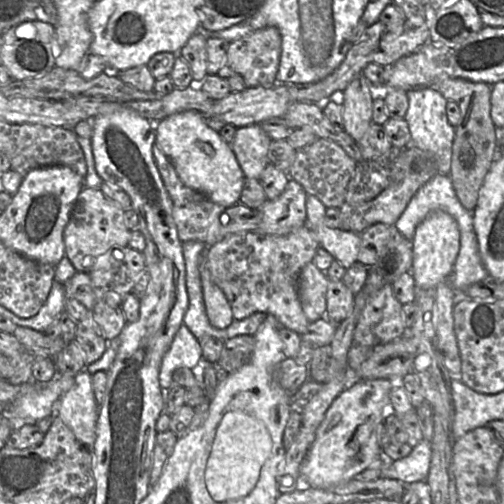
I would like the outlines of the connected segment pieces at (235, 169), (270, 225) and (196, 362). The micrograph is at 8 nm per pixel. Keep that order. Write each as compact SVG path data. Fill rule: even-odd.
M194 110L171 114L155 123L155 144L172 162L179 178L212 202L229 208L239 203L244 173L231 149L218 132L210 128L204 116Z
M289 179L283 193L274 200L267 200L258 209L261 221L256 231L262 235L286 235L306 225L306 198L304 188L295 180Z
M182 324L162 358L159 372L161 389L166 391L175 385L172 374L176 369L200 370L203 362L203 354L198 339Z

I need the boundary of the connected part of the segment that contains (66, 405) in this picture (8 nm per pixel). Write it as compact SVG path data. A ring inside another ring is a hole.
M85 369L79 372L73 386L59 399L53 415L58 415L76 439L93 452L100 408L95 402L91 377Z

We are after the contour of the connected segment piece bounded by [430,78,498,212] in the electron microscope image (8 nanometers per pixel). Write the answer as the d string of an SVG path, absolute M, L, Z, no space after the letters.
M444 78L435 81L430 88L440 92L448 101L456 102L460 108L461 121L455 127L451 170L448 175L461 204L474 212L481 186L496 159L498 146L498 128L491 118L492 85L461 78Z

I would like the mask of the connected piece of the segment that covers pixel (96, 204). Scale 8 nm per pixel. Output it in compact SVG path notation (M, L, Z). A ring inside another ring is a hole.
M83 187L64 228L65 256L77 272L88 273L96 259L109 250L128 245L130 231L124 223L124 209L108 200L99 189Z

